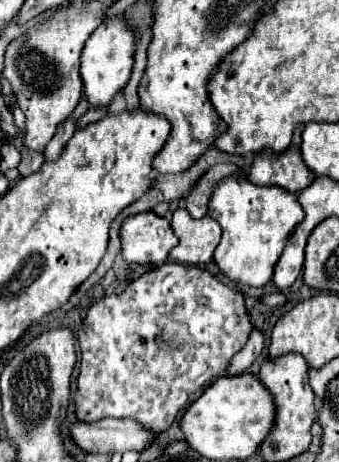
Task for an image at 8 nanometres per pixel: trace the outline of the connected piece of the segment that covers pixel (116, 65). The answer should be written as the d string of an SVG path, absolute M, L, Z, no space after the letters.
M109 16L89 36L81 56L81 78L85 84L85 96L93 106L109 106L113 96L121 88L125 88L125 84L131 78L133 54L135 54L135 32L125 18Z

